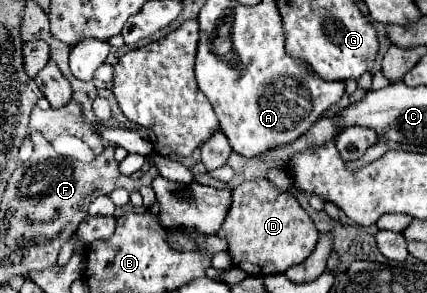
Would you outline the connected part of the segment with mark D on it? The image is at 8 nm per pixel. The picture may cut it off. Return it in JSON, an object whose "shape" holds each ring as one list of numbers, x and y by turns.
{"shape":[[253,179,231,191,231,203,217,237,227,241,227,253,235,267,247,275,265,277,285,273,289,267,305,261,315,249,319,231,293,193,273,193,265,179]]}

